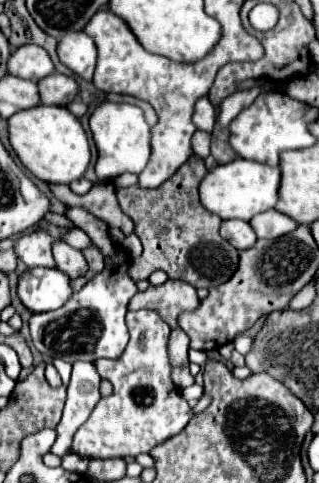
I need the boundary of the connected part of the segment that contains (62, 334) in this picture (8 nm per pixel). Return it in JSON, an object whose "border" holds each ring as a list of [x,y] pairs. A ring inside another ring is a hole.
{"border":[[[69,207],[65,215],[79,229],[83,229],[91,237],[93,245],[105,255],[105,271],[101,275],[95,275],[91,281],[87,281],[87,285],[67,301],[67,305],[51,313],[37,313],[29,319],[33,345],[43,355],[51,359],[63,359],[69,363],[97,361],[101,357],[117,359],[129,343],[125,313],[131,297],[137,293],[135,281],[127,275],[127,267],[129,267],[127,253],[111,241],[107,231],[109,227],[101,219],[95,219],[91,213],[79,207],[77,209]]]}

